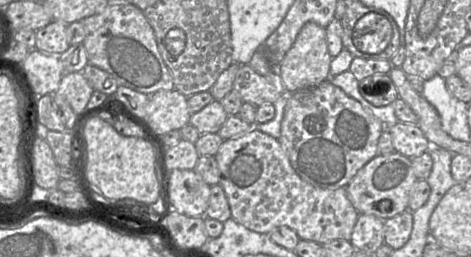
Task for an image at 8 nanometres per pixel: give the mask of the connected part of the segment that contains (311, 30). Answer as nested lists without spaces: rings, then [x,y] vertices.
[[[314,22],[306,23],[278,67],[287,93],[314,88],[330,78],[332,56],[328,51],[326,29]]]

